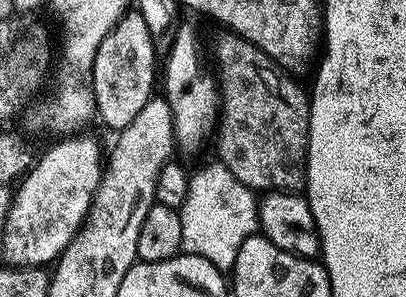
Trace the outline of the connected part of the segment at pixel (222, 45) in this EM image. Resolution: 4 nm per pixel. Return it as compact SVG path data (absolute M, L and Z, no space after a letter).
M220 31L212 45L212 57L216 60L215 80L220 91L218 124L214 130L219 164L225 165L238 179L253 191L295 193L305 188L308 179L308 111L310 97L300 90L289 74L271 61L254 43L231 31Z

